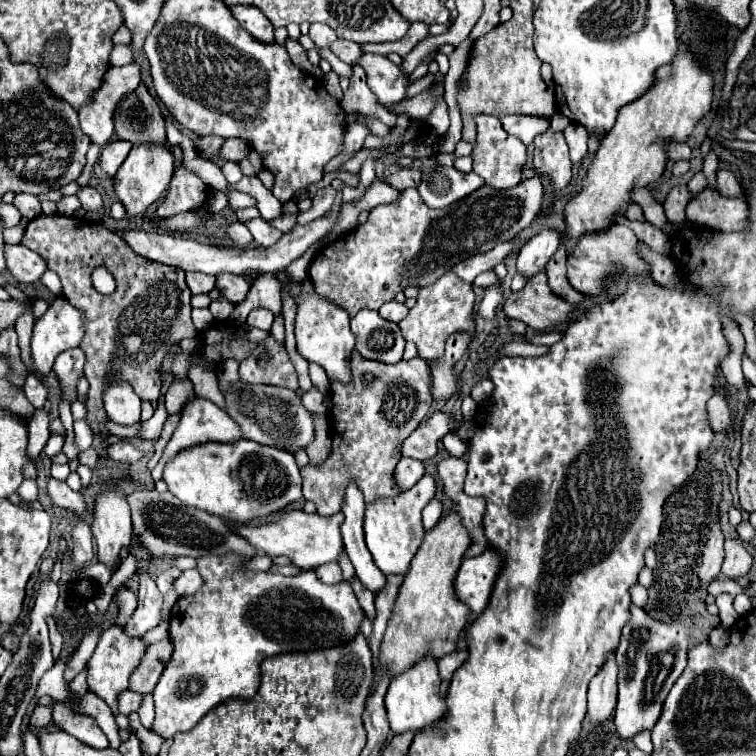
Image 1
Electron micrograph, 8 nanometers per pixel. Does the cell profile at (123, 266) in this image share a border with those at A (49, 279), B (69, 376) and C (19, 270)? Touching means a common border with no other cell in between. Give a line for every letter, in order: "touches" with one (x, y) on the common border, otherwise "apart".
A: touches (58, 277)
B: touches (85, 359)
C: touches (36, 253)

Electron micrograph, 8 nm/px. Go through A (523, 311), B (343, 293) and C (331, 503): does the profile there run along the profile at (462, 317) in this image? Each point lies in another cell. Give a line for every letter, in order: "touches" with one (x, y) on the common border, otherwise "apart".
A: apart
B: touches (435, 281)
C: touches (424, 360)

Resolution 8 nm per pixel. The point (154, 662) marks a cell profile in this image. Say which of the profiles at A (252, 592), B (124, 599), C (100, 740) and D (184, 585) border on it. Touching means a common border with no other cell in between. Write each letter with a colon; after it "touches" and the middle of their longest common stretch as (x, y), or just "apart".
A: touches (168, 663)
B: apart
C: apart
D: apart

